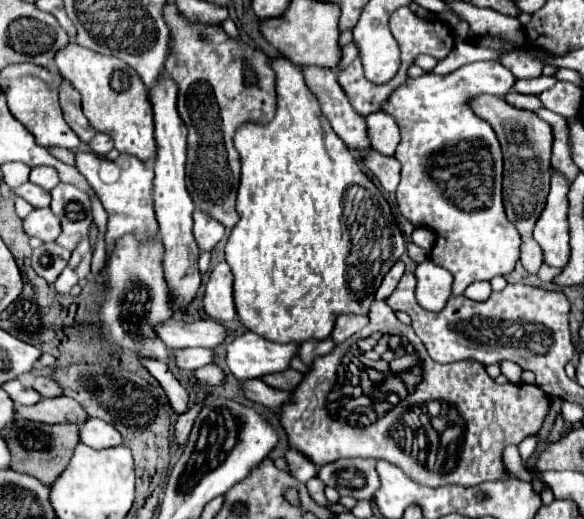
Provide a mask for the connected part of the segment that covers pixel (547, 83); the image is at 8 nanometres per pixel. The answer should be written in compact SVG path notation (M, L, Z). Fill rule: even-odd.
M540 76L540 78L530 78L530 80L518 80L514 84L512 90L520 92L520 94L532 94L532 96L538 96L540 92L552 88L558 80L554 76Z

